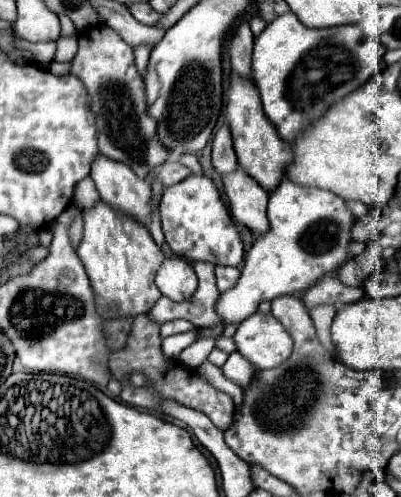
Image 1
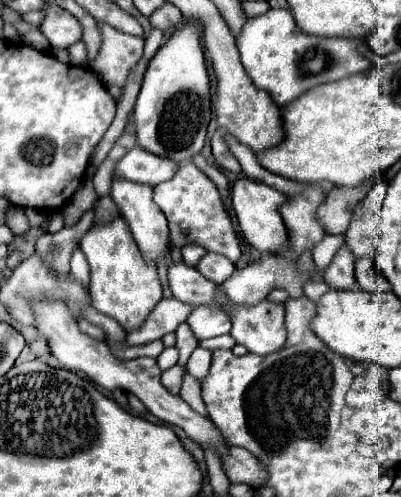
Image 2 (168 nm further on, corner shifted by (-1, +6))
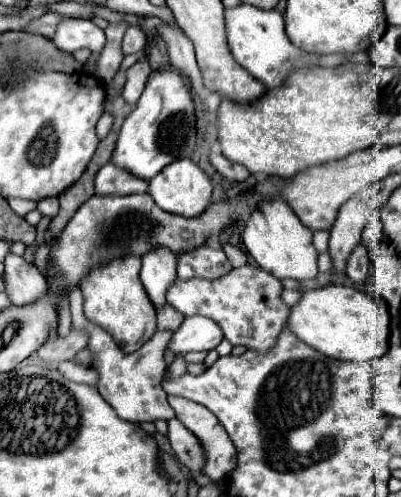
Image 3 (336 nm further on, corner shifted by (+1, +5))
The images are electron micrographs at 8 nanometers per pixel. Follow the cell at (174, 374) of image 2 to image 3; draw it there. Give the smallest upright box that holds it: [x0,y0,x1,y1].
[170,395,236,481]

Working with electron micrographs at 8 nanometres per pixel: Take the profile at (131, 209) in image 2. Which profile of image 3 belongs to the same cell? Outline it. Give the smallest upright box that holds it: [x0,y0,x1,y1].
[140,249,176,309]

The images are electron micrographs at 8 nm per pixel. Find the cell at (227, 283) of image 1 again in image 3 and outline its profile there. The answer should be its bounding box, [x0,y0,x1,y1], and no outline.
[178,247,232,281]

